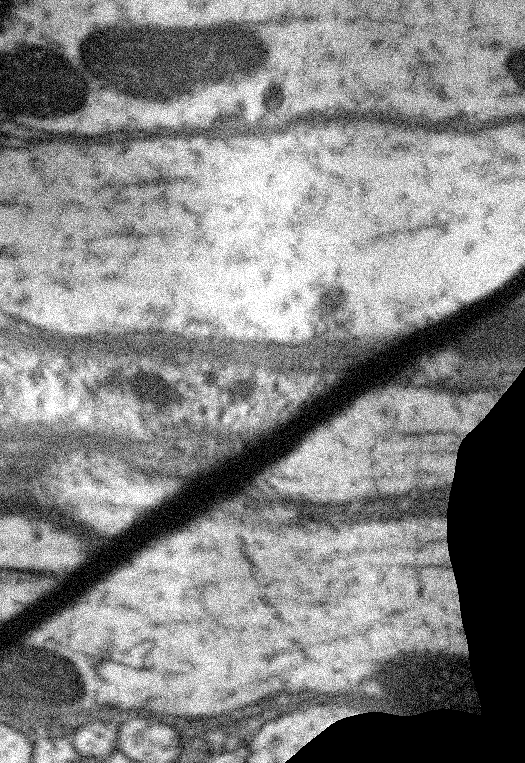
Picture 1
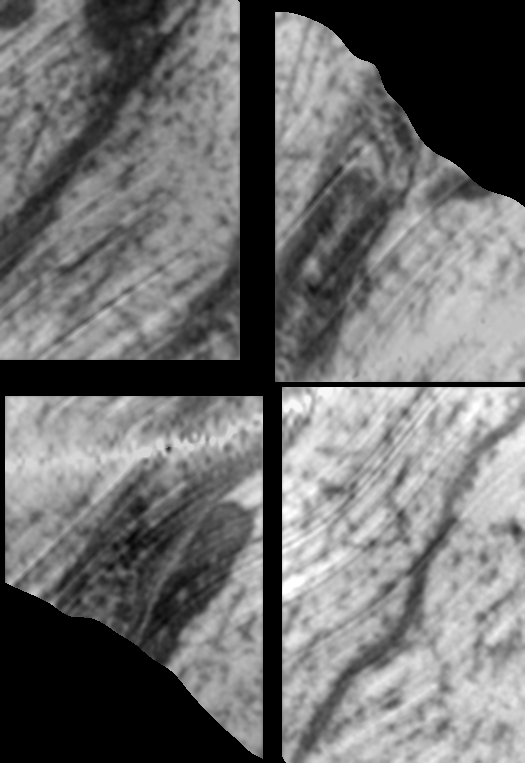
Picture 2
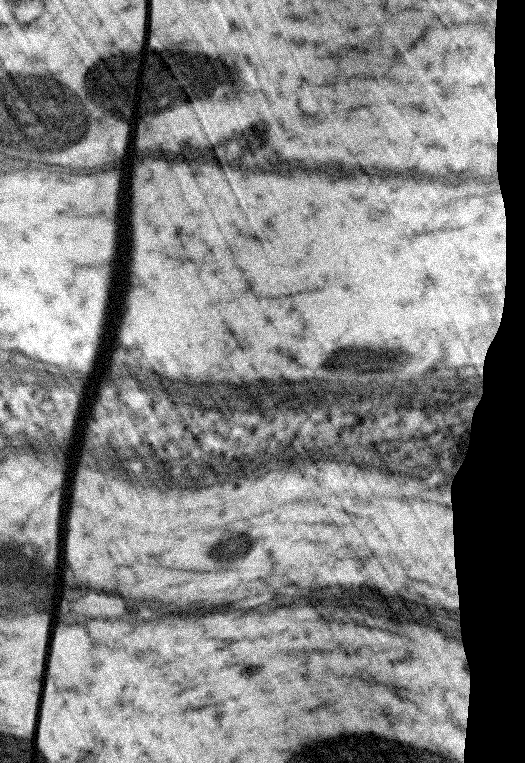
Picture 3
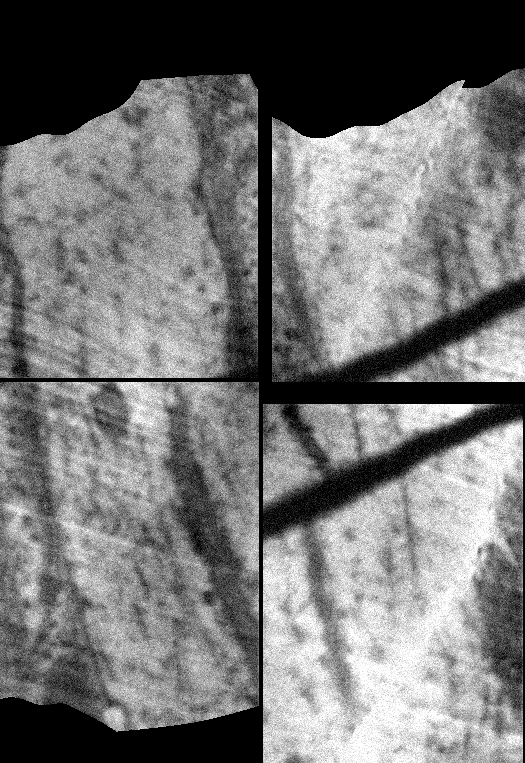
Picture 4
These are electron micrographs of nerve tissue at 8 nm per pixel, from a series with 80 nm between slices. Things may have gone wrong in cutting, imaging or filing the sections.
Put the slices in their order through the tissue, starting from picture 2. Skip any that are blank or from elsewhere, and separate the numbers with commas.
2, 4, 3, 1

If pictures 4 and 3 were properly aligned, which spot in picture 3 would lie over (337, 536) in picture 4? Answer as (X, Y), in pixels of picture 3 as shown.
(327, 193)

